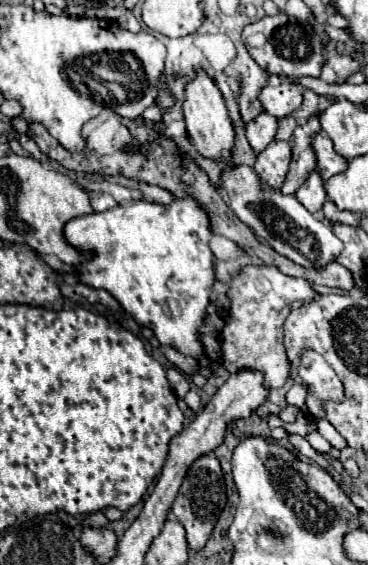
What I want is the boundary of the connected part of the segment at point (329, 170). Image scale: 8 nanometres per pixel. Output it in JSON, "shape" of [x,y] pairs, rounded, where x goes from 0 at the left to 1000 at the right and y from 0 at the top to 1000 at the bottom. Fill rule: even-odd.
{"shape":[[[859,235],[848,242],[848,264],[859,271],[859,303],[875,310],[875,317],[891,317],[924,303],[935,303],[940,296],[940,281],[913,274],[902,250],[891,246],[891,239],[880,235]]]}

